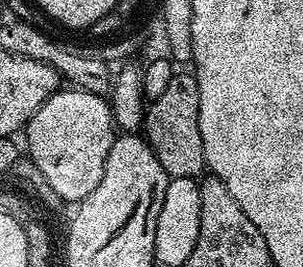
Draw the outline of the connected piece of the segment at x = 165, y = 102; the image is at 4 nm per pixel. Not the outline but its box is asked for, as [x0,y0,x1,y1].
[142,71,207,178]

